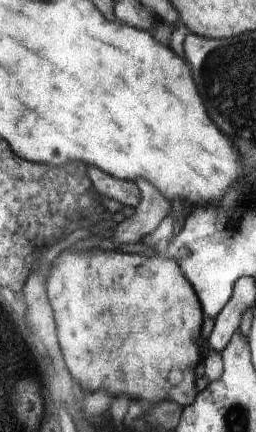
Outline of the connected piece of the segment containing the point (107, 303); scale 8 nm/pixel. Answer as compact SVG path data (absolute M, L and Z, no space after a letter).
M128 243L118 244L124 247L123 252L115 250L103 251L101 249L83 250L80 252L79 250L67 249L62 251L51 263L51 267L54 267L54 269L48 275L48 301L50 301L50 305L54 309L54 319L56 319L56 329L58 329L58 343L62 347L62 355L64 355L64 361L68 365L68 371L72 373L74 381L80 387L88 389L88 391L104 389L110 395L116 395L116 397L128 395L132 399L150 401L152 405L164 400L176 402L183 408L192 405L198 393L196 391L196 381L198 380L196 377L196 367L205 359L202 355L202 349L200 349L200 343L198 343L204 321L200 300L183 271L179 268L177 261L172 259L172 257L154 258L144 254L128 254Z

